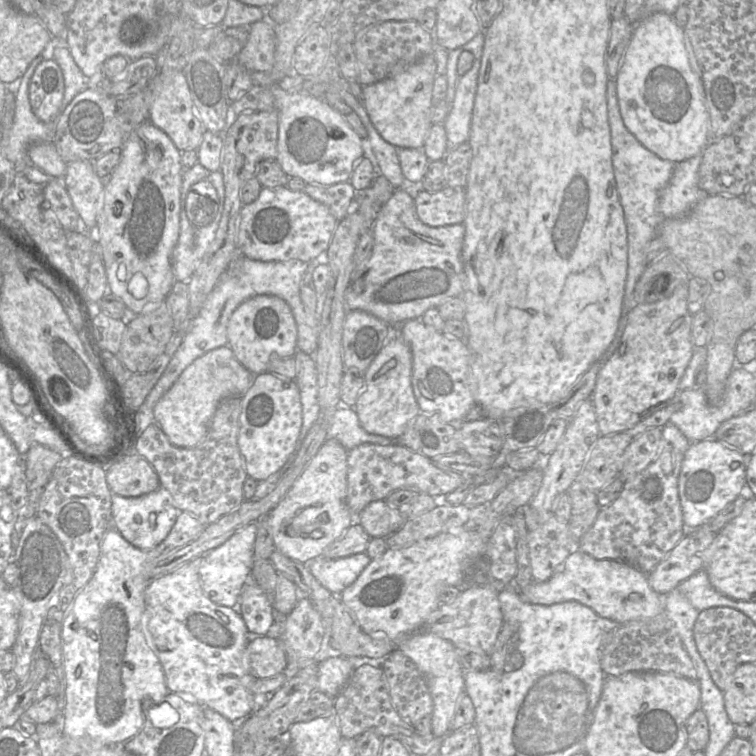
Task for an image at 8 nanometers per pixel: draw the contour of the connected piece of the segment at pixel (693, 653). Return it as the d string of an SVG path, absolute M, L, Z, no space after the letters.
M673 589L664 596L663 614L673 623L695 669L700 668L701 664L701 656L693 635L694 624L699 613L678 589Z

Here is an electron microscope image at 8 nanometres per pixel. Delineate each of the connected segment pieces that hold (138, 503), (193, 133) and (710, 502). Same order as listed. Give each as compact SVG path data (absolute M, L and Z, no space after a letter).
M162 486L139 497L122 497L112 493L111 514L114 529L128 543L140 550L150 550L159 545L167 537L177 519L175 502Z
M183 71L175 74L156 74L150 105L149 121L163 130L180 151L198 150L206 131L198 118L190 89Z
M716 438L690 443L678 478L678 493L686 529L696 529L705 524L745 493L749 456Z

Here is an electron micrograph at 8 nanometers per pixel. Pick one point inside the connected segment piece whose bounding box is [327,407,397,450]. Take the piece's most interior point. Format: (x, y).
(345, 427)

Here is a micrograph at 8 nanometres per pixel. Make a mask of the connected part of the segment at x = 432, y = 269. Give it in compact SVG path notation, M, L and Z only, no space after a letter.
M396 188L382 206L373 225L374 245L367 259L355 266L345 292L348 310L362 310L388 325L401 325L412 319L421 319L430 308L438 308L453 297L462 297L464 290L464 262L462 256L465 235L464 224L432 227L422 223L415 211L414 199L403 188Z

